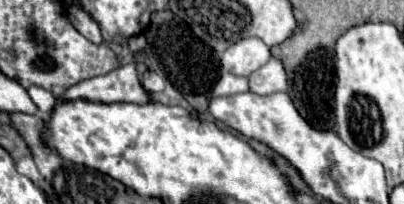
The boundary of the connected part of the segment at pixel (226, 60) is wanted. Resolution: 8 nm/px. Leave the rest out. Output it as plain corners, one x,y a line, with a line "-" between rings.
244,38
242,42
230,46
220,58
224,70
244,78
248,78
268,60
270,60
270,48
260,38

